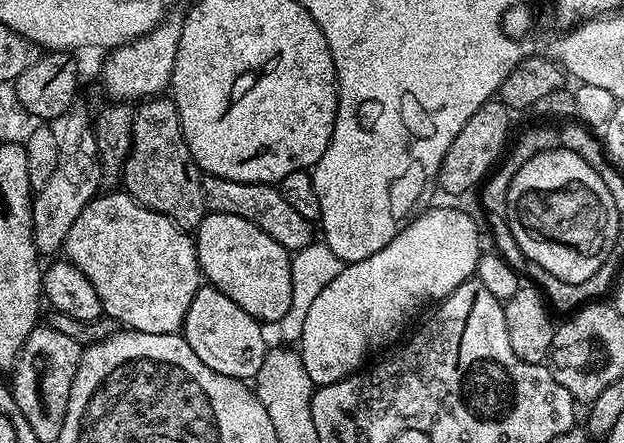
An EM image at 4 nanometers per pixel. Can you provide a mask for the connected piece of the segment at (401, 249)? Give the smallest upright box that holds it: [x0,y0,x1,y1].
[298,209,482,386]

